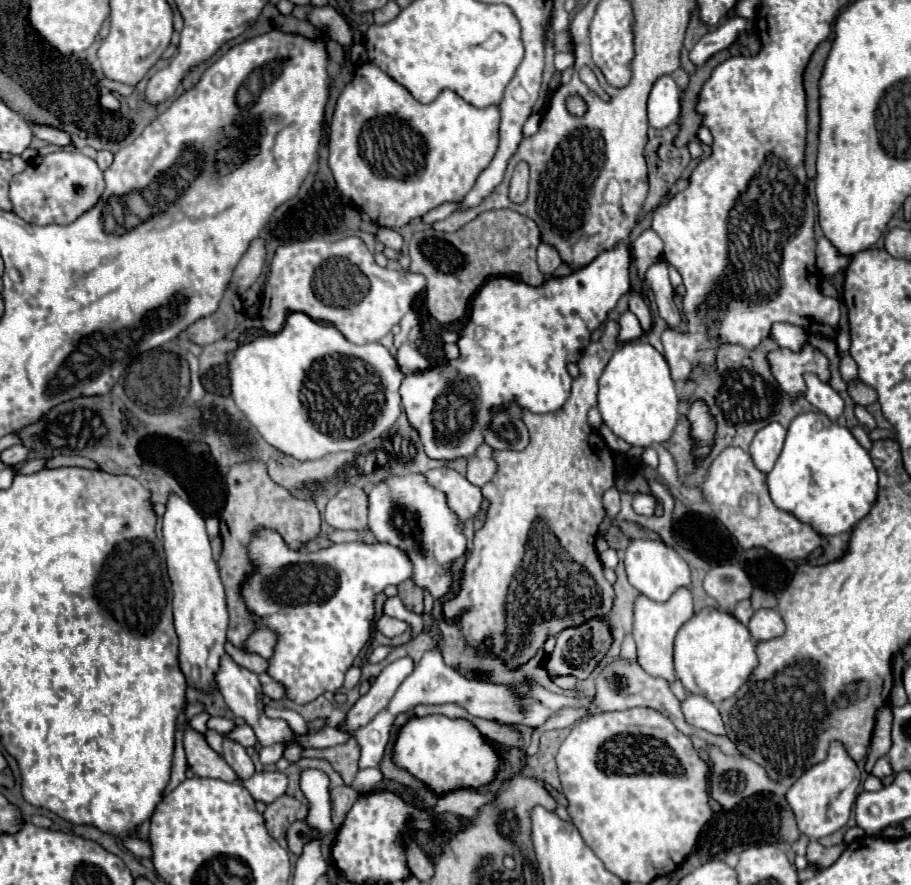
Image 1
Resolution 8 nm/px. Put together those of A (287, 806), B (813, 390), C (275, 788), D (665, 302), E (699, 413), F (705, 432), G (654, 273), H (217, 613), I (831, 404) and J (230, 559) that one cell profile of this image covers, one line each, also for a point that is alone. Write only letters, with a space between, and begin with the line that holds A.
A
B I
C
D G
E F
H
J

